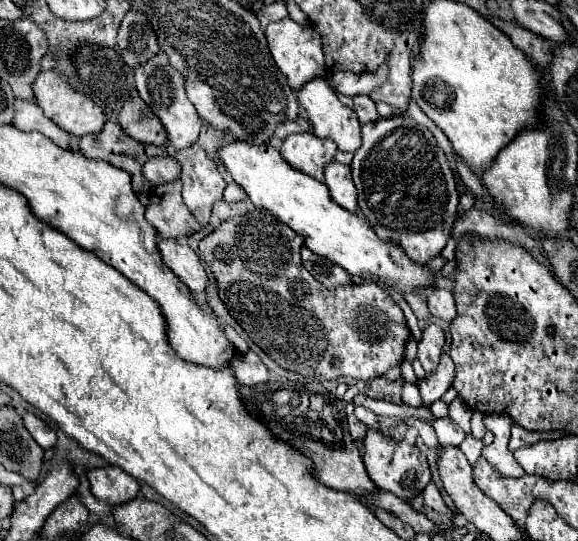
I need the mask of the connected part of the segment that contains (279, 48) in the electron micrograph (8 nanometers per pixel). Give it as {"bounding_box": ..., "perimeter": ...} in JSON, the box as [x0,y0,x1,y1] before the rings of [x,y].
{"bounding_box":[266,18,326,90],"perimeter":[[[284,18],[266,28],[266,40],[268,40],[268,48],[270,48],[270,54],[272,54],[278,70],[286,76],[292,90],[298,90],[302,84],[318,78],[326,72],[320,36],[310,26],[302,28],[292,18]]]}

